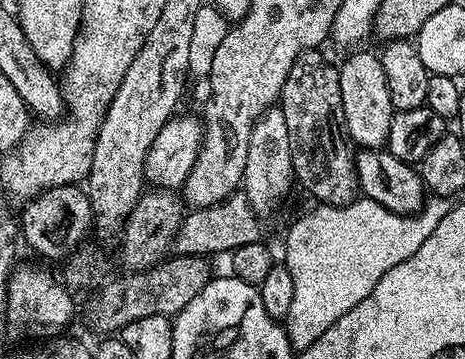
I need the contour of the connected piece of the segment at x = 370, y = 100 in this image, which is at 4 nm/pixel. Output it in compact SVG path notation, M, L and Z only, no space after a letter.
M353 51L345 62L340 62L339 91L343 95L345 131L354 146L361 149L385 149L389 144L391 119L395 112L391 91L387 91L387 75L380 56L374 53Z

